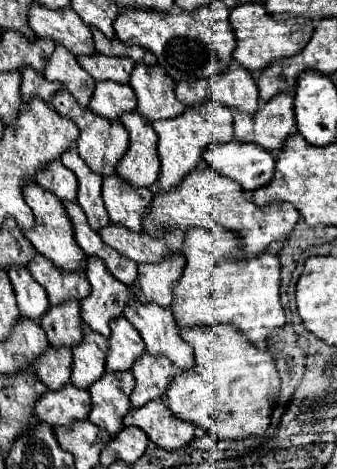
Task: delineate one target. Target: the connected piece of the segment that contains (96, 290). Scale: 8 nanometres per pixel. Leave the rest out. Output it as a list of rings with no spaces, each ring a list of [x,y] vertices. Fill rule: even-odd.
[[[88,257],[86,275],[92,291],[88,297],[84,297],[84,301],[80,301],[80,315],[90,329],[110,337],[108,323],[122,315],[124,305],[132,301],[132,293],[106,269],[100,257]]]

